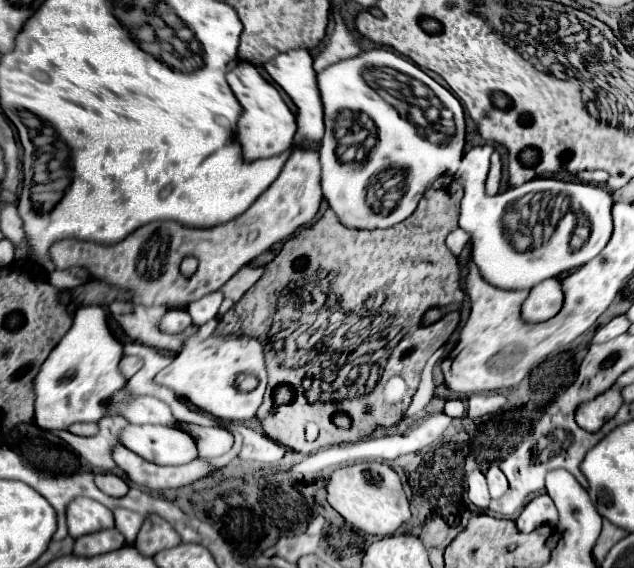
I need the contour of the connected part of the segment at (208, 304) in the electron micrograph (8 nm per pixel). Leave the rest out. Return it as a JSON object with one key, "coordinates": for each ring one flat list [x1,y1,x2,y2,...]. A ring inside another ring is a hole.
{"coordinates":[[216,291,216,293,210,293,208,297,202,297,200,301,194,301,192,305,188,305,188,311,190,311,194,323,202,325,202,323,218,317,220,303,222,303,222,293]]}

